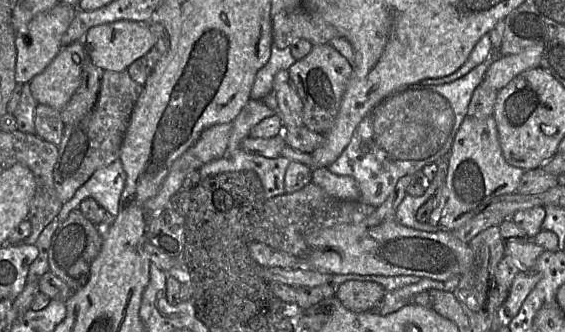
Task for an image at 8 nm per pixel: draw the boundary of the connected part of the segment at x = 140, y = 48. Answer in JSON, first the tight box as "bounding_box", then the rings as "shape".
{"bounding_box":[79,21,156,72],"shape":[[[117,21],[92,27],[79,41],[85,48],[87,58],[95,66],[104,71],[122,72],[153,48],[156,37],[150,31],[147,23]]]}

